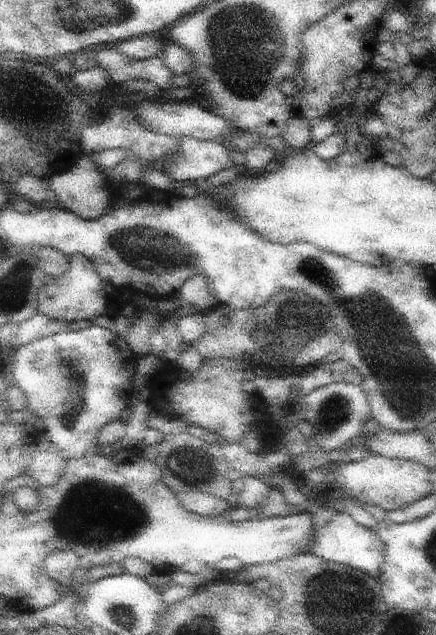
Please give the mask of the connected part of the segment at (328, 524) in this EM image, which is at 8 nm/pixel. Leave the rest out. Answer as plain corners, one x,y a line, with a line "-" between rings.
318,506
313,511
314,539
308,552
326,561
359,569
378,580
386,559
386,548
379,535
361,526
349,513
323,506

